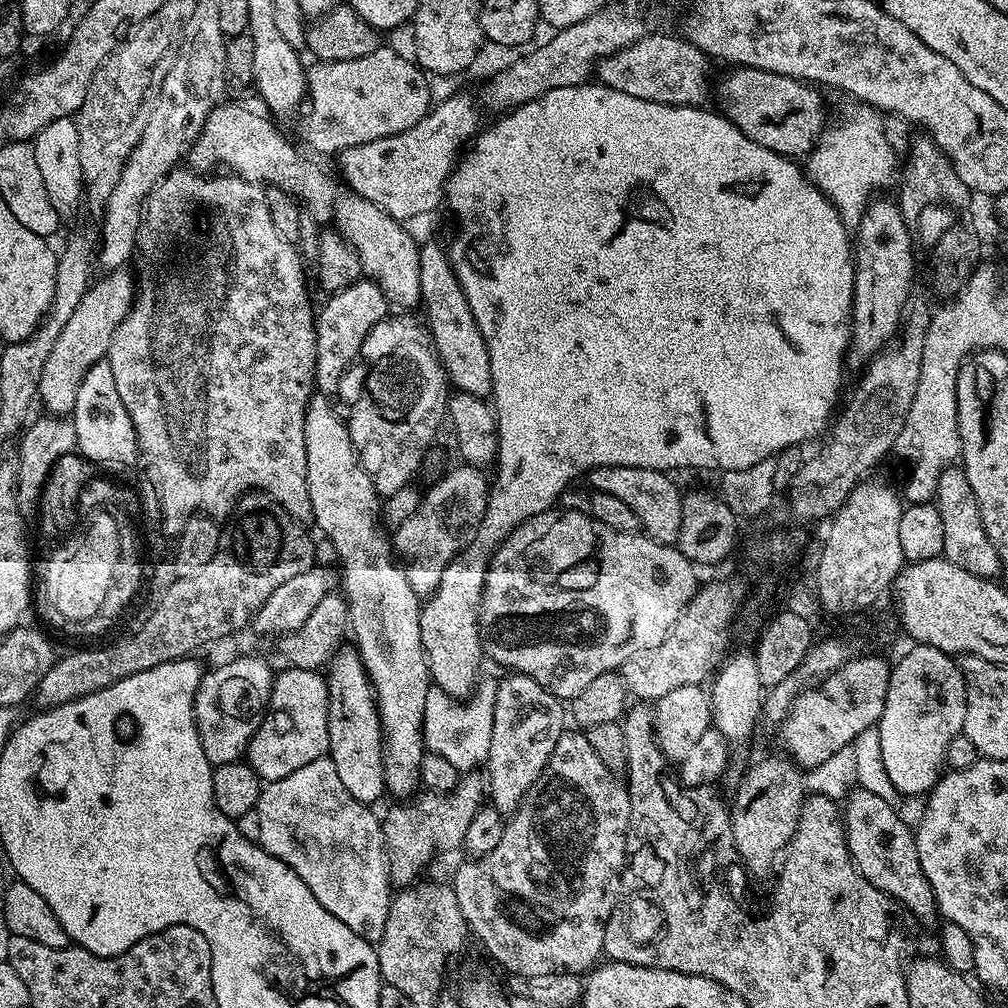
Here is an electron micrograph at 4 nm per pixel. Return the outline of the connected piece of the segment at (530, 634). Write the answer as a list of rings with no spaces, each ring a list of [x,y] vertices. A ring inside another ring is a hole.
[[[564,508],[559,510],[560,512],[556,511],[543,512],[541,516],[533,516],[526,523],[518,525],[488,561],[488,577],[484,583],[484,597],[480,603],[480,642],[484,646],[489,661],[492,659],[494,663],[508,668],[504,670],[509,673],[521,672],[523,676],[534,678],[534,682],[538,682],[546,690],[560,697],[561,701],[568,702],[572,697],[582,694],[582,690],[586,690],[590,682],[594,682],[600,676],[615,673],[624,665],[628,657],[626,647],[624,648],[624,628],[628,628],[627,647],[629,649],[650,650],[650,646],[662,646],[666,634],[670,634],[674,622],[678,622],[678,618],[684,612],[684,607],[696,595],[698,568],[686,554],[680,552],[678,547],[671,544],[659,544],[647,534],[623,532],[613,530],[611,526],[602,526],[602,522],[598,522],[584,510]],[[624,596],[628,596],[628,616],[624,616]]]

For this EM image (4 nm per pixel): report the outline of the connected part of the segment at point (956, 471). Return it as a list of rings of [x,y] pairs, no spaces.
[[[949,466],[944,469],[934,499],[938,514],[942,514],[942,538],[944,539],[943,559],[954,562],[962,570],[990,580],[1001,575],[1000,559],[990,546],[990,538],[986,538],[986,526],[982,526],[982,514],[978,514],[978,498],[974,498],[974,490],[970,490],[970,482],[966,482],[963,467]]]

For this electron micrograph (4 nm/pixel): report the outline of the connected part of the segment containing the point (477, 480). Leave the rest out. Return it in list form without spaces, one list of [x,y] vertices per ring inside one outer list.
[[[465,463],[459,467],[450,469],[429,492],[425,491],[418,510],[394,532],[394,548],[404,563],[406,578],[410,578],[410,586],[414,586],[416,595],[421,598],[432,593],[438,582],[442,582],[442,570],[463,553],[460,552],[463,548],[465,551],[471,545],[482,514],[486,514],[489,477],[487,480],[479,467]]]

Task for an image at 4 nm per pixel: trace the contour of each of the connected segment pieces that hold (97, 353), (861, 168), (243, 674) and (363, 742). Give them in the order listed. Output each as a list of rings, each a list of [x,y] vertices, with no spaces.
[[[127,267],[115,268],[113,272],[101,275],[100,281],[89,283],[82,302],[78,302],[78,310],[70,314],[70,322],[66,322],[58,342],[54,342],[54,350],[50,350],[50,358],[46,358],[46,367],[38,382],[36,394],[39,403],[44,403],[45,413],[67,417],[74,402],[78,402],[78,390],[82,386],[82,378],[86,378],[86,370],[107,357],[114,330],[118,330],[132,309],[134,276],[128,271]]]
[[[859,102],[841,114],[840,120],[831,121],[820,135],[816,147],[806,157],[806,175],[824,197],[838,210],[848,226],[859,224],[868,203],[877,195],[879,188],[893,183],[898,172],[896,152],[884,133],[881,113]]]
[[[240,656],[237,660],[228,660],[217,668],[212,668],[203,673],[200,685],[196,691],[194,714],[196,715],[196,729],[202,742],[202,750],[213,766],[217,764],[237,763],[247,753],[248,744],[254,738],[260,723],[270,707],[272,699],[272,681],[274,668],[256,656]]]
[[[344,646],[336,652],[326,665],[326,679],[328,681],[328,733],[330,734],[330,742],[328,743],[328,756],[334,762],[334,770],[338,770],[338,779],[342,782],[342,786],[346,786],[346,791],[353,798],[358,798],[358,802],[369,806],[375,805],[375,800],[380,795],[385,795],[386,789],[384,786],[384,729],[380,727],[380,712],[376,708],[376,694],[372,690],[372,683],[368,681],[368,675],[364,669],[364,664],[360,660],[360,653],[355,647]]]

